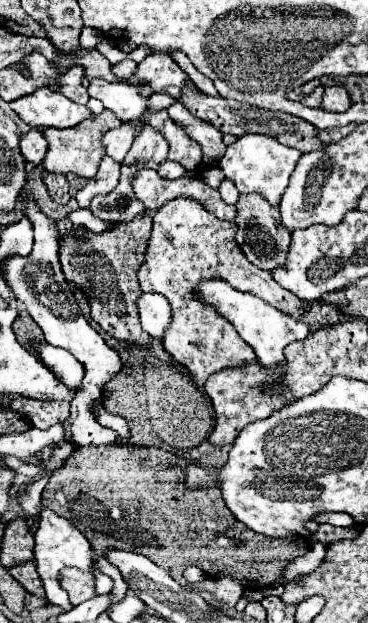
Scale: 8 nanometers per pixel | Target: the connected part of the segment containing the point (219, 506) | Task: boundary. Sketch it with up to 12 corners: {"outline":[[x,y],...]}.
{"outline":[[83,446],[43,504],[95,554],[143,554],[247,590],[289,550],[249,532],[195,462],[155,446]]}

